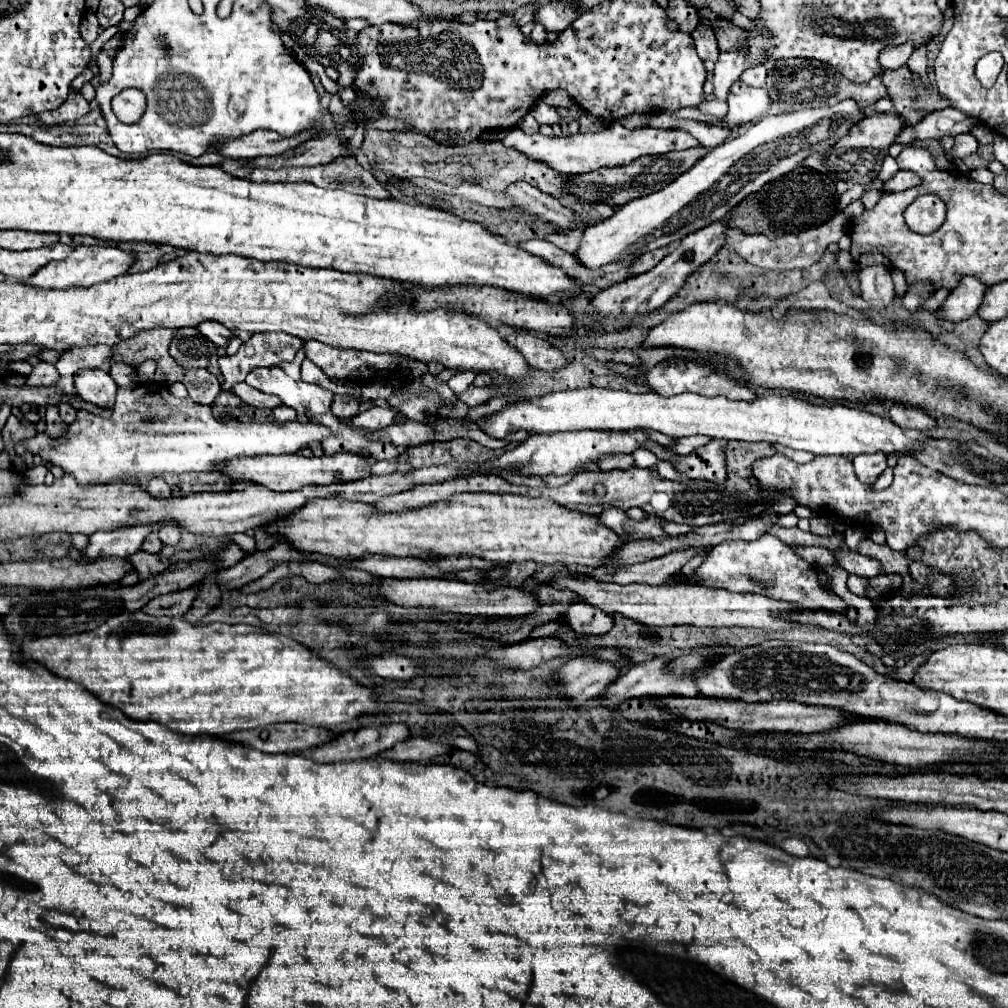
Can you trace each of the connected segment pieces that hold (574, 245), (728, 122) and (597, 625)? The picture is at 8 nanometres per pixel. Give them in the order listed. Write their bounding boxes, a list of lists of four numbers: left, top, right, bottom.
[[547,228,583,252],[709,82,773,128],[565,600,613,634]]

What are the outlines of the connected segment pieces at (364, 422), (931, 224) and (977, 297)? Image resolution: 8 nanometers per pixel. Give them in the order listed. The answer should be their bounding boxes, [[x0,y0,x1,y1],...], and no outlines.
[[351,406,399,428],[905,194,947,234],[941,276,987,322]]

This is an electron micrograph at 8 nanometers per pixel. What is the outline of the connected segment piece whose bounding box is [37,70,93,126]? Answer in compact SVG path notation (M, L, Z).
M85 70L81 72L73 82L71 82L71 92L67 96L67 100L55 108L55 110L49 110L49 112L41 112L37 114L37 120L45 126L55 126L55 124L65 124L65 122L75 122L77 118L85 116L89 112L89 102L81 96L79 88L89 82L93 78L93 72L91 70Z

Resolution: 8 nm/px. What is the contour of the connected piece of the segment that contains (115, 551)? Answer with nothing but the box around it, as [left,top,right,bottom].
[83,522,165,560]

